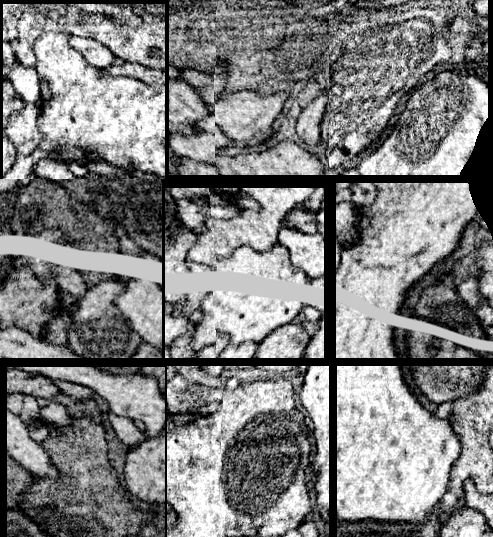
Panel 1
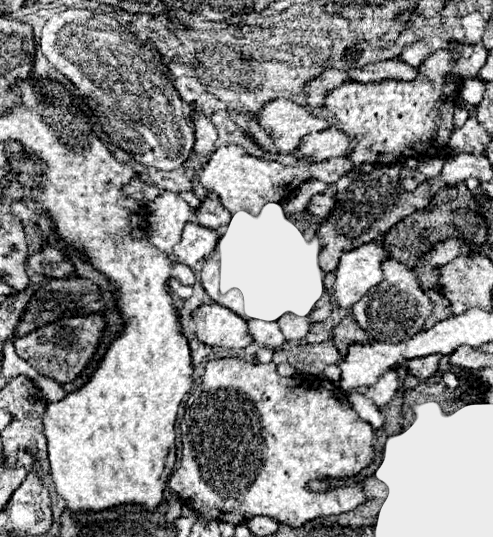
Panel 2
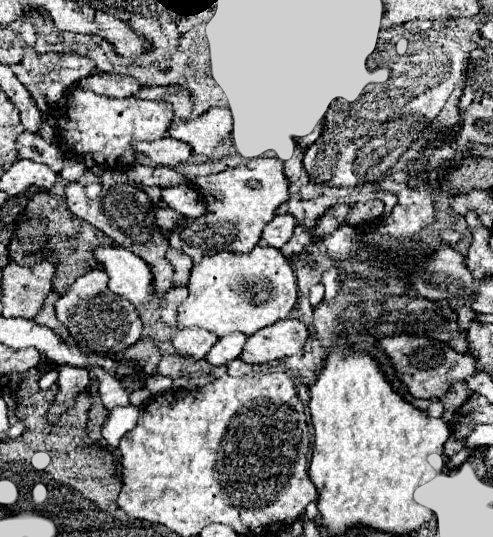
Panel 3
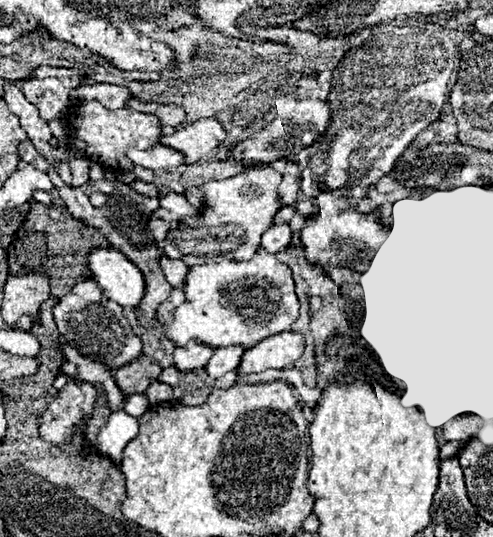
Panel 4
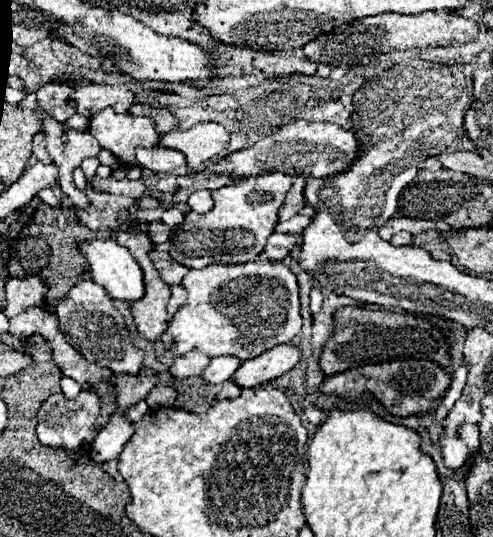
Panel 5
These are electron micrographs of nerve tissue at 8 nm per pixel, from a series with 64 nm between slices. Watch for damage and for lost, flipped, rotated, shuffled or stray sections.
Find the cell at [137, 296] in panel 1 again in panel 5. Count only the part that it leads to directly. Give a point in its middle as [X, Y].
[112, 265]

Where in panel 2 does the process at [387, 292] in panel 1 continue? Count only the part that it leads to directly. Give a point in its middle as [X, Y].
[111, 443]

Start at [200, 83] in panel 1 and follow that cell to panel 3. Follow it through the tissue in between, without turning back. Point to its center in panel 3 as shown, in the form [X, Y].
[179, 100]

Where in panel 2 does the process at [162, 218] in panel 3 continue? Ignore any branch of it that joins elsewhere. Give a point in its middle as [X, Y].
[319, 207]

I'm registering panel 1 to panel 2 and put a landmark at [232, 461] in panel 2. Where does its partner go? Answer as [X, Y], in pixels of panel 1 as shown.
[247, 485]

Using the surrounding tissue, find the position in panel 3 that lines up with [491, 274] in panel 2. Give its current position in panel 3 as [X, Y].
[7, 276]

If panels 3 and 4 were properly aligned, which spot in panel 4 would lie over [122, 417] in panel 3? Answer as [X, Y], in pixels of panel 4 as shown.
[124, 425]

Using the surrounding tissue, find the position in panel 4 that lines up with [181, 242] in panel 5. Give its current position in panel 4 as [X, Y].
[173, 238]

